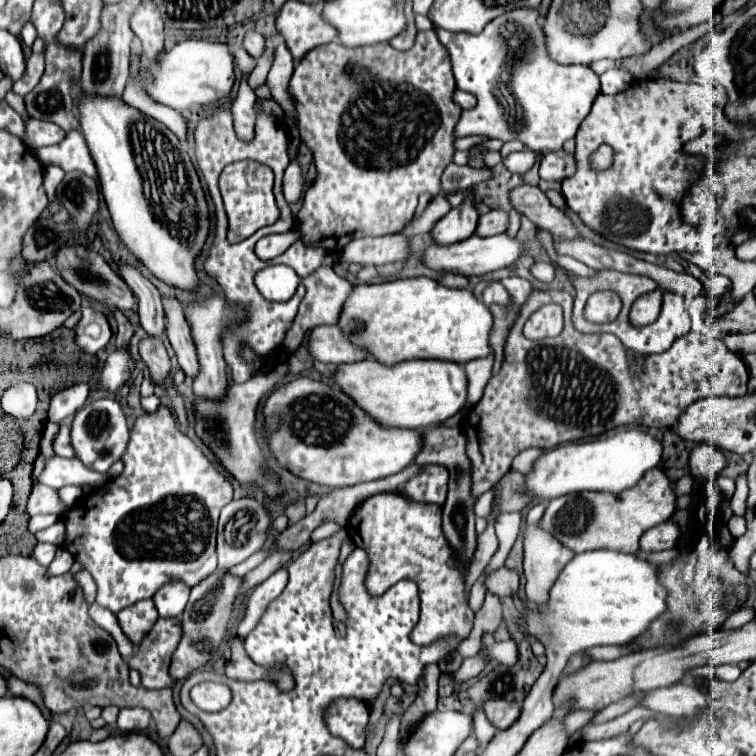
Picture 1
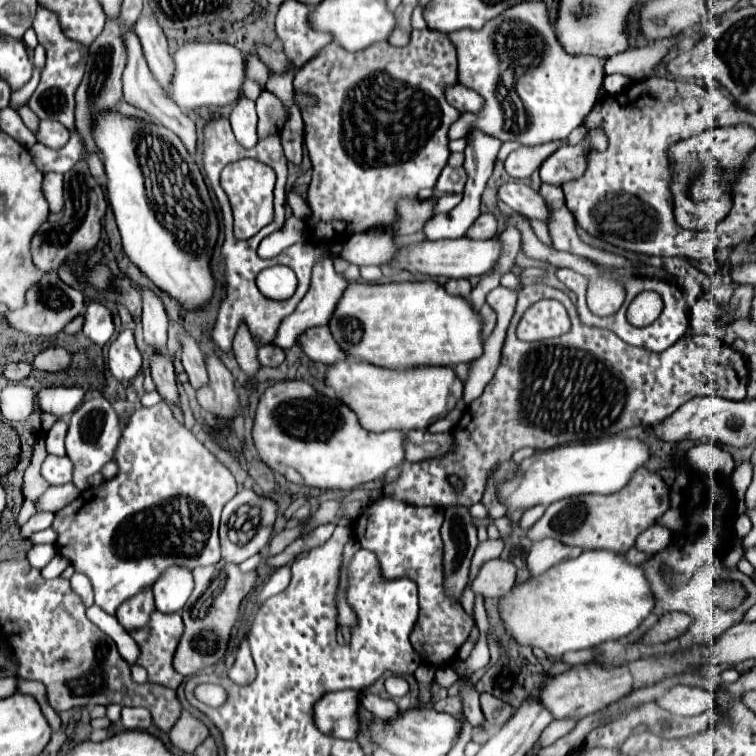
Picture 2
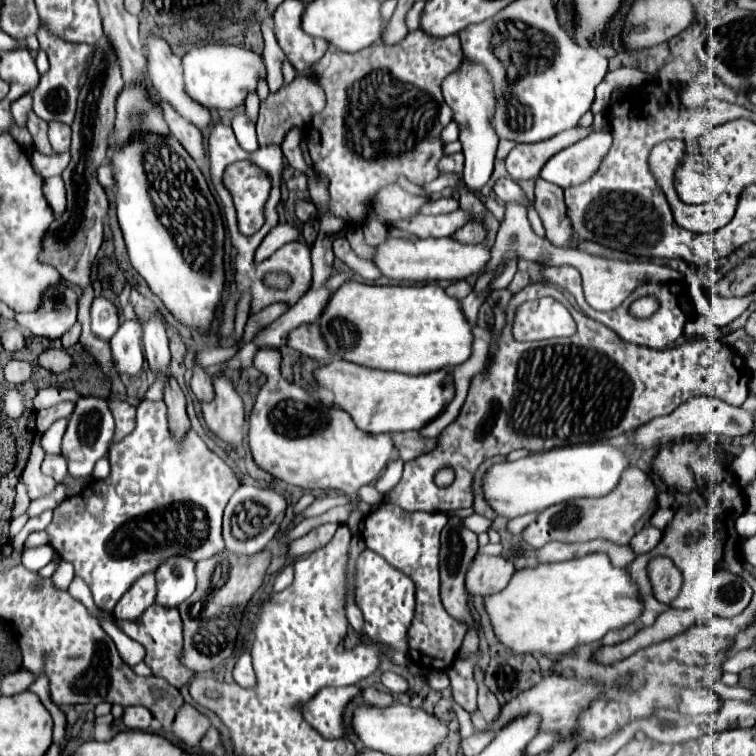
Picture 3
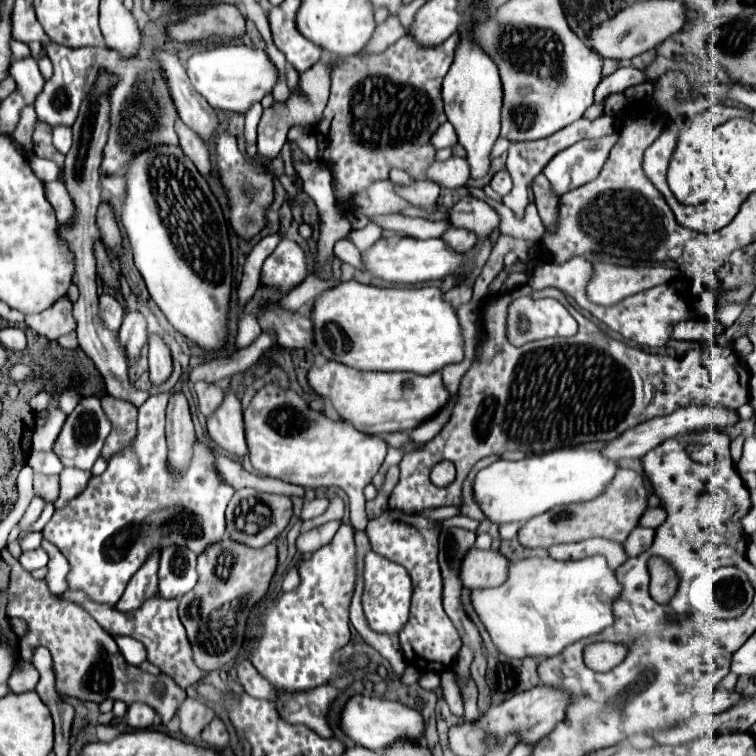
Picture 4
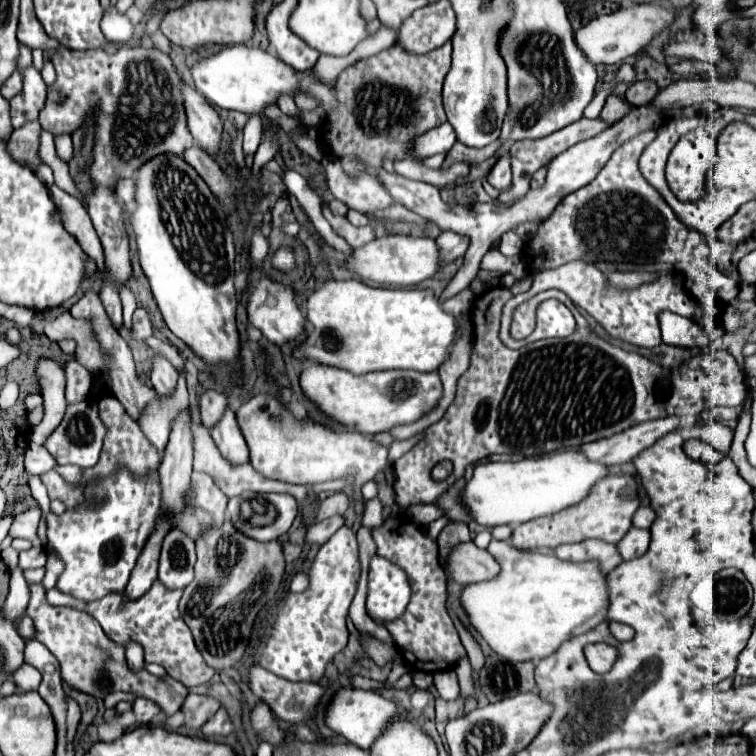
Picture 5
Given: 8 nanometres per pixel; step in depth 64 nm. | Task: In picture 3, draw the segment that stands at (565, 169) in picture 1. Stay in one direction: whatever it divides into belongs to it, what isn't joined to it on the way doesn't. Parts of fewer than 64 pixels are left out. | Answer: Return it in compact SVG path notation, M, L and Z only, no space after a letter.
M595 120L592 125L590 136L554 154L544 164L539 176L552 184L558 184L560 188L588 180L596 172L600 160L610 150L613 141L609 132L595 133Z

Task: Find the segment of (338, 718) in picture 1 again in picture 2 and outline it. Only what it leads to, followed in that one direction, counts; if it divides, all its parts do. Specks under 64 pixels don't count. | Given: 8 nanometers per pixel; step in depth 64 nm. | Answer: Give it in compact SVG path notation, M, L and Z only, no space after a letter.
M332 692L326 694L322 704L314 714L316 726L334 738L356 740L360 730L360 714L358 714L358 692Z

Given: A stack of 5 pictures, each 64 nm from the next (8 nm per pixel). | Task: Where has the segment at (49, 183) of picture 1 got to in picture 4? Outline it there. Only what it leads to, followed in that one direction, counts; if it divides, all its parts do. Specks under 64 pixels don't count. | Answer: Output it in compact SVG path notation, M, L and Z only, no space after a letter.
M54 180L52 184L46 184L46 198L54 208L58 222L66 224L70 220L70 216L74 214L74 204L72 204L64 184L60 180Z

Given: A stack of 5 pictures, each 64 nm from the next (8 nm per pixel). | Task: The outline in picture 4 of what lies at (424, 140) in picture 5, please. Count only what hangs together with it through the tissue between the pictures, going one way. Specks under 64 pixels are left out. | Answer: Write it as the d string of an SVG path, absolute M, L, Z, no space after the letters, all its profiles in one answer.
M450 122L442 124L442 128L438 128L438 132L432 136L432 144L434 148L448 148L448 146L454 146L456 144L456 130Z

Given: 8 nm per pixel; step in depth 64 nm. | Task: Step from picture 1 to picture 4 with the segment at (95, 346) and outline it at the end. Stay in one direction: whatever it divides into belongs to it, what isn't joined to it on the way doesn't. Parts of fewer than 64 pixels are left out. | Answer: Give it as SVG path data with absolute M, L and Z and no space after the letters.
M102 294L100 296L100 304L98 304L98 316L102 318L104 326L112 332L116 332L122 324L122 306L118 304L116 298L108 296L108 294Z

